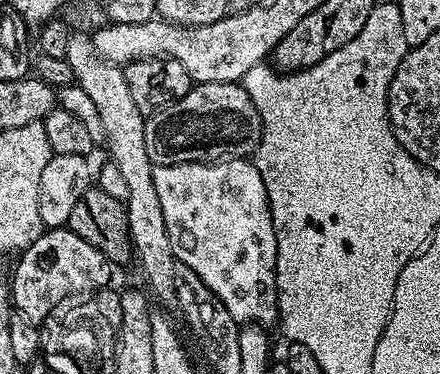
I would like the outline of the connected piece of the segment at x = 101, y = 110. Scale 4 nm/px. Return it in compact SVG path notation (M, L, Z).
M71 32L68 39L68 51L64 62L70 68L73 80L92 99L96 112L100 114L100 123L104 123L105 146L110 147L109 160L120 167L128 186L125 199L126 218L130 227L130 242L136 261L142 264L142 273L150 284L149 292L159 297L164 304L173 306L176 302L176 258L172 243L168 239L168 227L164 223L164 211L160 211L160 199L156 196L154 166L148 159L148 147L144 147L144 123L146 117L136 107L128 79L124 79L122 69L105 61L96 51L93 36L89 32Z

